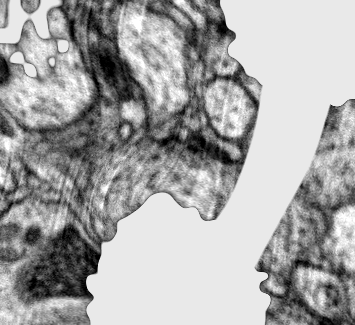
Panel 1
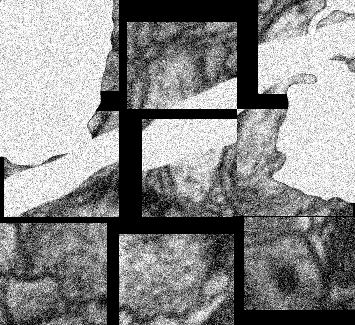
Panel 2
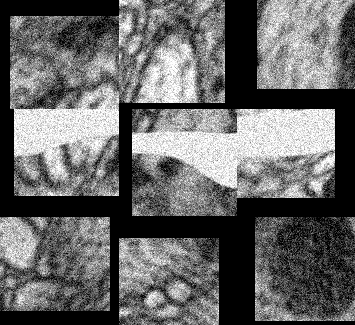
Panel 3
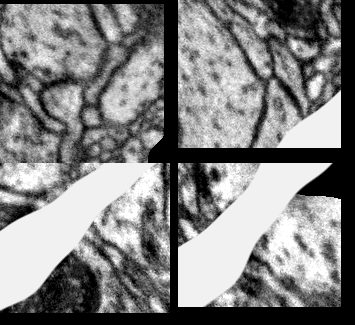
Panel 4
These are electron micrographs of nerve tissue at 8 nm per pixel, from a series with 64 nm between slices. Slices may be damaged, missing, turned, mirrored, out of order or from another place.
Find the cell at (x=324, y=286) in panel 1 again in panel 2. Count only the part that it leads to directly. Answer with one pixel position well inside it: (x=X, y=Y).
(x=26, y=299)

